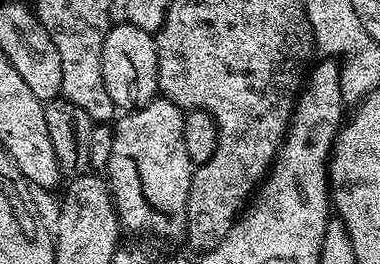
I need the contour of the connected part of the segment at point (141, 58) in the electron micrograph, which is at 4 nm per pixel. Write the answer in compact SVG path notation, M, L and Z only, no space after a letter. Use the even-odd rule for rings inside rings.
M126 22L116 23L107 31L103 47L103 77L105 90L113 98L116 109L134 110L144 108L149 101L156 99L159 92L157 74L157 50L154 35Z

